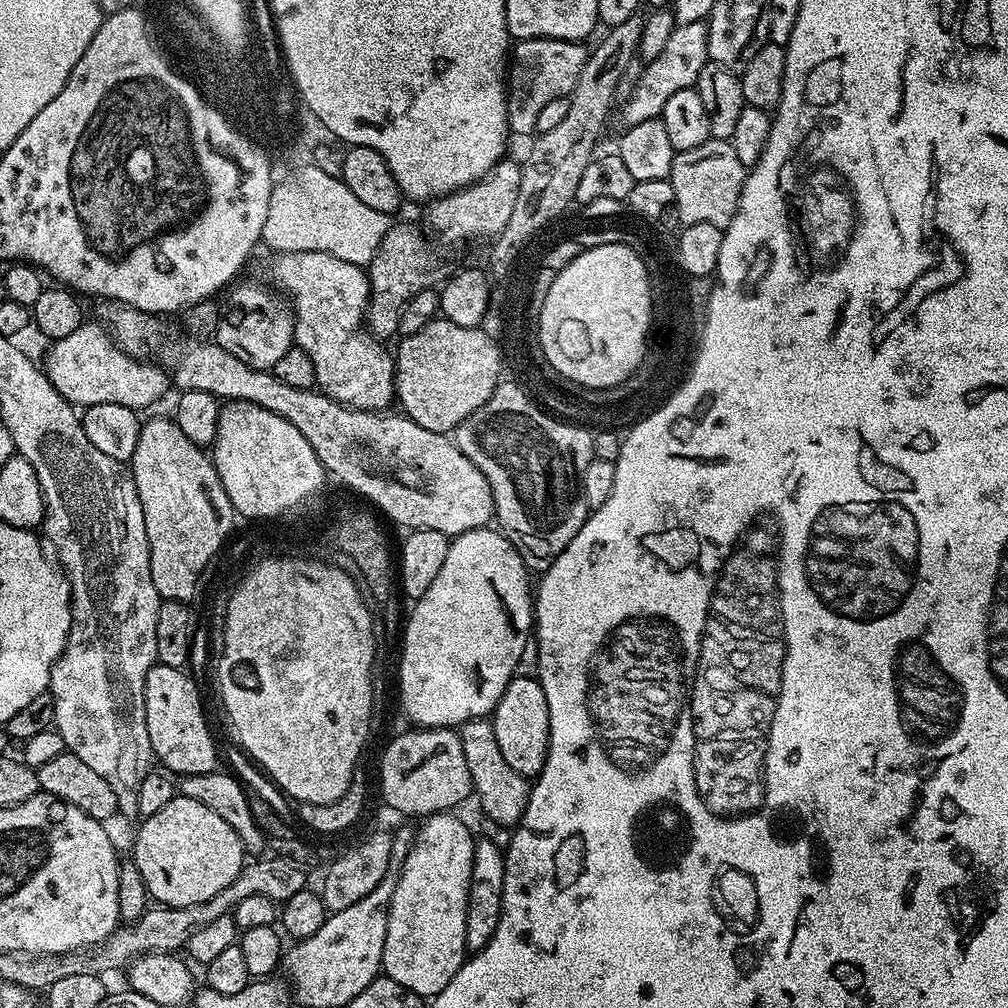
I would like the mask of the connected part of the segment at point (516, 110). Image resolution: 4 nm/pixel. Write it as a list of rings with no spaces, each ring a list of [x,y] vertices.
[[[534,38],[515,45],[506,76],[508,93],[508,127],[513,133],[531,137],[536,132],[538,113],[554,98],[569,97],[575,89],[579,74],[587,64],[589,49],[575,40]]]

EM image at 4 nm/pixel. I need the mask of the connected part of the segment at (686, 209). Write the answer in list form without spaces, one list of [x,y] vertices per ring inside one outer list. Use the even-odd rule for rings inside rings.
[[[709,139],[694,150],[682,150],[672,163],[670,177],[674,186],[674,202],[681,224],[710,222],[710,226],[727,228],[738,210],[742,186],[746,175],[746,165],[734,154],[731,140]]]

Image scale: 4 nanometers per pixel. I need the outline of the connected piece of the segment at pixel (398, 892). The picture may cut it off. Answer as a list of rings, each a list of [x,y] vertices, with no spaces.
[[[451,811],[429,816],[414,836],[410,854],[398,868],[394,894],[388,907],[386,938],[384,939],[383,975],[394,978],[398,986],[414,990],[414,994],[431,998],[437,996],[458,974],[466,959],[466,902],[470,890],[474,832]]]

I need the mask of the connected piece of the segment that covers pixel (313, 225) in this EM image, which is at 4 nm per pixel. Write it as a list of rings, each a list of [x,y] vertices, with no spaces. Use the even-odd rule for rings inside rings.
[[[275,163],[271,178],[274,183],[270,205],[267,206],[266,223],[260,236],[264,246],[272,248],[276,254],[330,253],[360,267],[372,260],[392,225],[387,213],[363,205],[340,177],[326,174],[315,163],[298,167]]]

